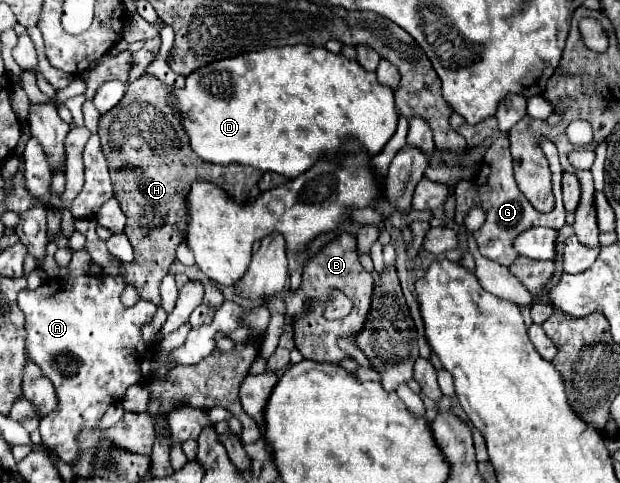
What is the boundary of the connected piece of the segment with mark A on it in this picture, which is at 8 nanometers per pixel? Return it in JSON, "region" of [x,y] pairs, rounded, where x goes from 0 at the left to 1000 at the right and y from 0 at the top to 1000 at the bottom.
{"region":[[[134,567],[134,571],[115,576],[115,580],[82,576],[73,588],[66,588],[60,600],[44,600],[44,596],[34,600],[31,617],[27,617],[31,638],[40,650],[44,737],[85,791],[89,816],[95,828],[92,845],[82,857],[66,865],[63,890],[66,890],[69,923],[85,928],[105,961],[121,961],[127,952],[124,907],[127,907],[131,890],[137,890],[137,886],[156,890],[160,870],[166,865],[169,849],[182,832],[192,832],[208,799],[237,791],[260,762],[260,754],[247,737],[247,725],[237,720],[237,712],[227,696],[227,679],[234,671],[240,671],[250,650],[250,629],[224,621],[218,634],[202,634],[195,625],[198,596],[202,596],[198,576],[182,576],[173,567],[163,567],[163,571]]]}

